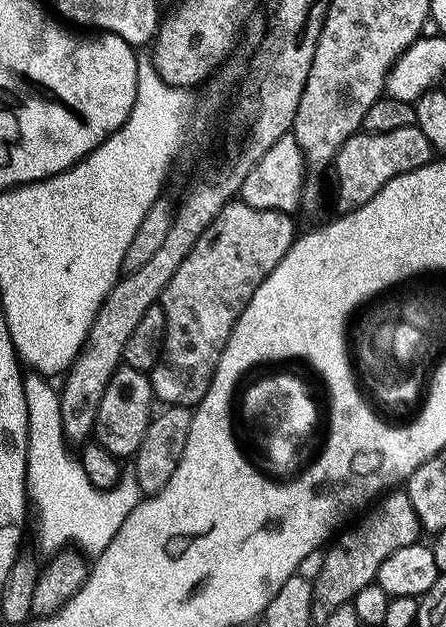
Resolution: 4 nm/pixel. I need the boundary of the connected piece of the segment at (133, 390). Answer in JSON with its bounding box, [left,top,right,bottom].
[93,364,155,459]

